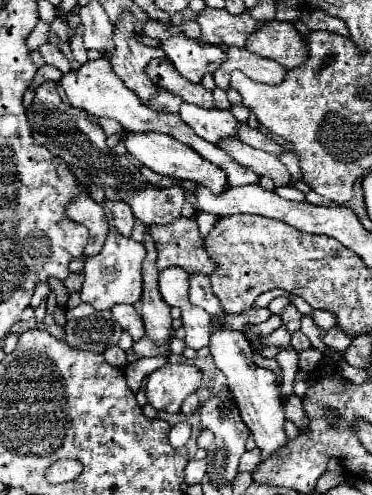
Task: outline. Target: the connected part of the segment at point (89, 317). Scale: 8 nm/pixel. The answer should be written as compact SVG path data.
M80 304L72 310L66 312L66 344L80 348L80 350L92 350L92 352L104 352L108 346L116 346L122 328L118 326L118 322L114 322L110 310L100 312L94 310L90 304Z

